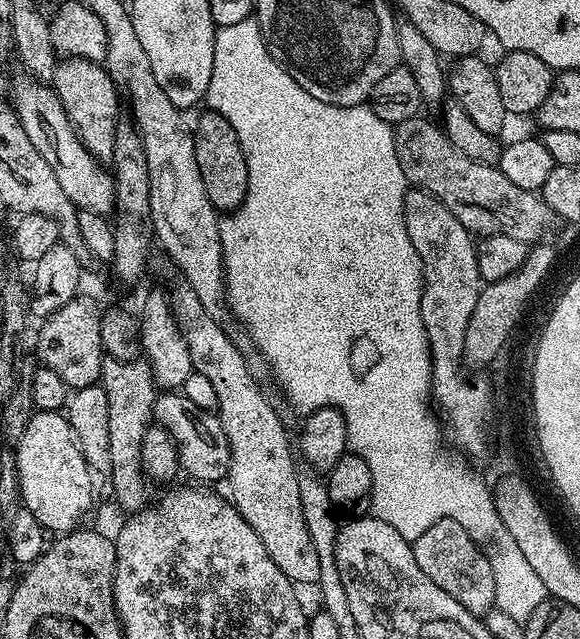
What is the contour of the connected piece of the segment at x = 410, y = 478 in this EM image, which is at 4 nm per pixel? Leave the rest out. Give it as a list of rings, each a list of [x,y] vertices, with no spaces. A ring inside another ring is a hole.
[[[254,16],[241,23],[233,23],[233,27],[225,27],[216,32],[213,79],[209,79],[209,91],[205,101],[206,104],[211,104],[208,106],[214,112],[229,119],[229,123],[237,131],[239,146],[245,151],[245,163],[249,167],[245,199],[219,222],[223,270],[227,284],[227,308],[230,316],[236,317],[247,328],[247,333],[255,344],[252,345],[254,352],[267,360],[277,385],[279,381],[284,395],[297,408],[303,409],[304,414],[312,413],[315,409],[333,408],[341,411],[345,419],[348,450],[365,459],[369,475],[373,475],[370,512],[374,517],[389,523],[389,527],[393,527],[397,535],[412,543],[421,535],[425,535],[425,531],[429,531],[429,527],[433,527],[433,523],[441,519],[453,519],[461,523],[461,527],[465,527],[472,541],[486,543],[495,537],[495,549],[499,552],[499,557],[497,555],[491,557],[495,608],[505,611],[505,615],[510,615],[512,619],[526,623],[529,615],[533,615],[533,611],[537,611],[537,607],[541,607],[541,603],[547,600],[546,587],[522,555],[509,531],[502,525],[488,483],[486,485],[481,478],[475,477],[474,471],[466,465],[468,462],[462,456],[454,452],[446,453],[443,450],[445,437],[431,402],[431,348],[425,335],[425,323],[421,323],[423,268],[417,251],[413,251],[413,243],[409,243],[409,231],[405,231],[403,204],[409,186],[401,171],[401,163],[397,163],[394,128],[377,119],[377,115],[366,104],[330,105],[321,103],[321,99],[313,99],[313,95],[309,95],[309,91],[305,91],[305,87],[301,87],[301,83],[297,83],[297,79],[293,79],[286,68],[271,54],[267,38]]]

